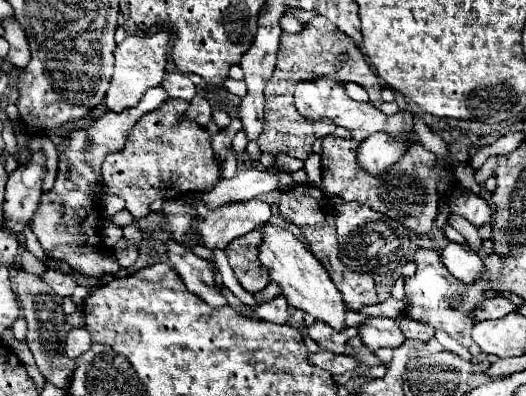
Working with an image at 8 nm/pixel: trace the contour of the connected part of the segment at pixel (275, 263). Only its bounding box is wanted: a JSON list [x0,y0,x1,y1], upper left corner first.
[259,222,347,330]

